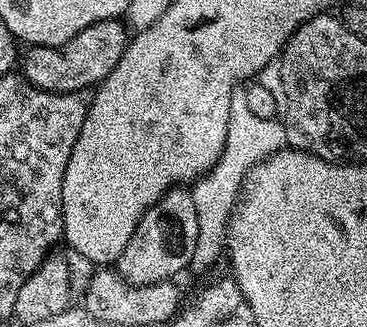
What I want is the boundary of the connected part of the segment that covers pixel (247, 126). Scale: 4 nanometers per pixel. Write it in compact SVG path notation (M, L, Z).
M241 95L233 97L233 102L229 108L229 126L227 127L227 137L225 146L219 155L219 159L213 164L213 168L204 177L197 178L192 186L191 192L195 199L195 215L199 219L199 243L195 243L195 255L193 256L192 268L209 269L217 261L217 256L222 256L227 245L227 230L229 228L229 217L232 216L237 202L241 196L242 186L245 184L245 176L251 169L256 167L258 161L264 161L278 149L286 148L285 126L280 120L259 119L244 103Z

